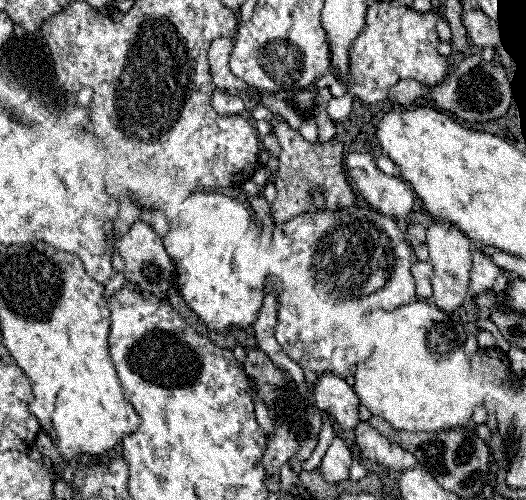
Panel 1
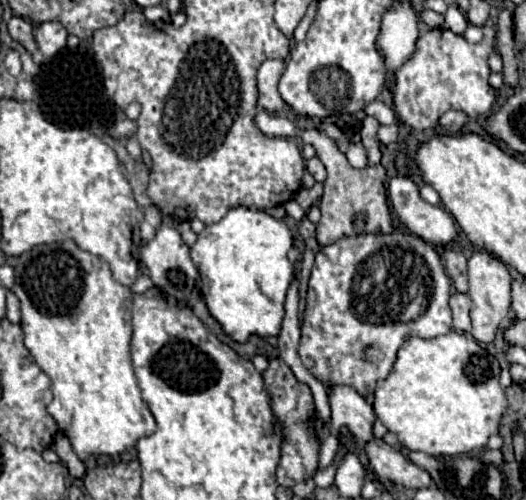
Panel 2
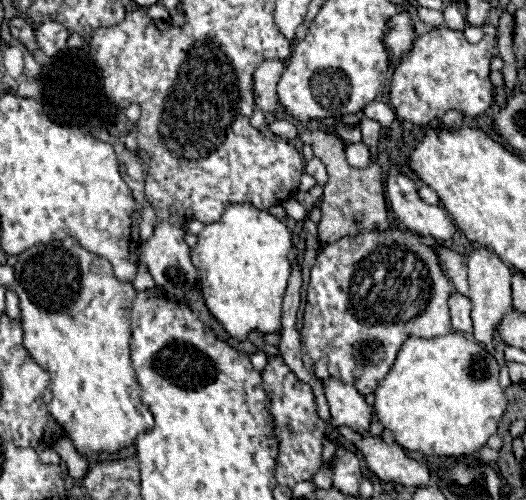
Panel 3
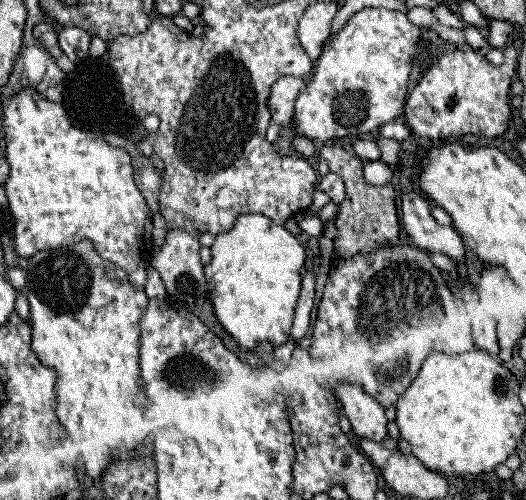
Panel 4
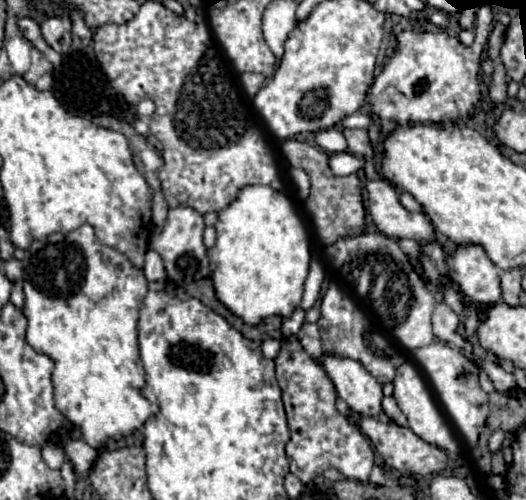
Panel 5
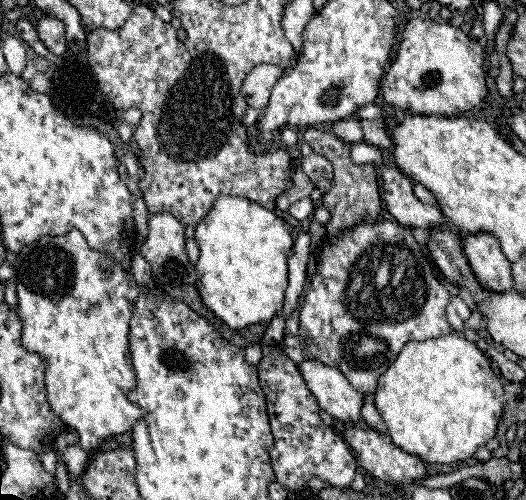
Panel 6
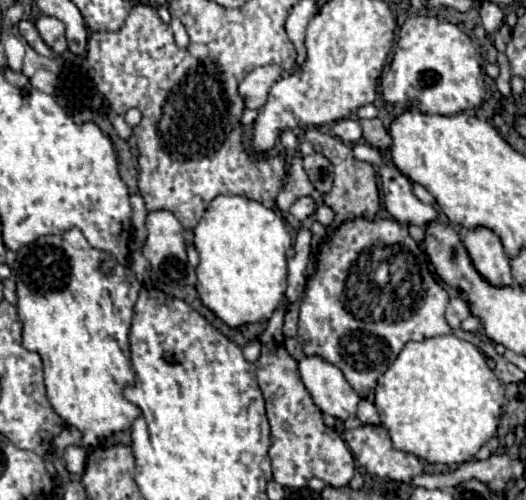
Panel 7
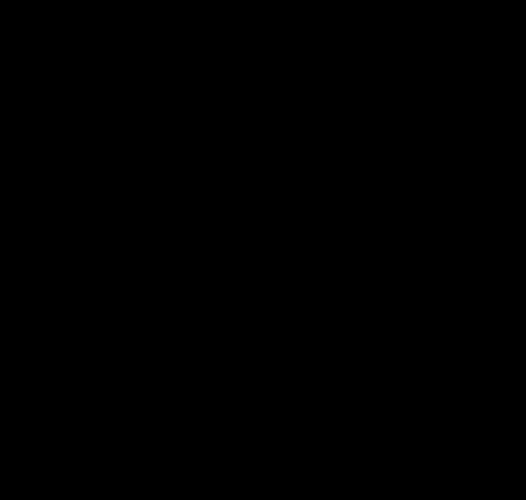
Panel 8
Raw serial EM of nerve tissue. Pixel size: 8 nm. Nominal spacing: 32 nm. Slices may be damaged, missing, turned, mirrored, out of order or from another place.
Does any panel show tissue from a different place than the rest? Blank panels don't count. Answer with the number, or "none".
none

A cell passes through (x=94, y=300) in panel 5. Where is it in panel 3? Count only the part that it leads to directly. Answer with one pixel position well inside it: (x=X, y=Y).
(x=75, y=314)

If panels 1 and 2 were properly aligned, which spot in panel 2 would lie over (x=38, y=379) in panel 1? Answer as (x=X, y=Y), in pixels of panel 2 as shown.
(x=58, y=380)

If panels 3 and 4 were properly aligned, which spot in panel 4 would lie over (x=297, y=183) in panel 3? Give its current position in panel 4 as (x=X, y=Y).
(x=312, y=199)

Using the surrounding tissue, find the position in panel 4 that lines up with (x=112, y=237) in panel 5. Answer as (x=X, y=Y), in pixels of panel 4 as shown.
(x=113, y=252)

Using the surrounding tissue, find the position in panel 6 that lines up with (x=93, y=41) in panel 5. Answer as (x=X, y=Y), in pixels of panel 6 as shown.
(x=87, y=44)

